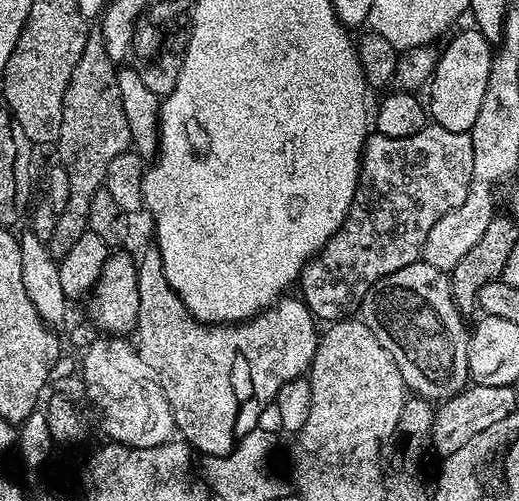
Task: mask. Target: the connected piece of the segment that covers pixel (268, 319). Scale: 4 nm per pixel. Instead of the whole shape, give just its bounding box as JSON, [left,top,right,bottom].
[135,247,319,457]

